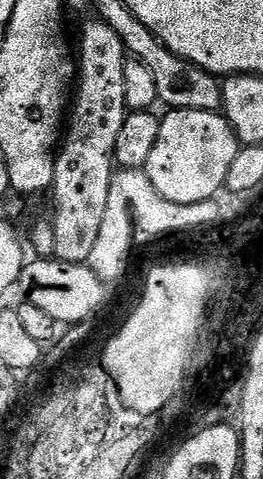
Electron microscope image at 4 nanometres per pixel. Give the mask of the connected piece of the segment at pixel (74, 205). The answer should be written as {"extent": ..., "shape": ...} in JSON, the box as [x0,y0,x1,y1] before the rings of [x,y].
{"extent":[50,20,130,263],"shape":[[[99,20],[85,24],[84,31],[80,34],[80,50],[78,46],[78,81],[74,86],[74,101],[66,118],[66,137],[56,155],[54,180],[50,191],[52,206],[56,209],[50,215],[54,228],[55,261],[87,263],[90,252],[94,252],[98,231],[102,229],[102,216],[106,216],[106,200],[110,196],[114,173],[114,144],[118,140],[118,132],[122,132],[124,115],[129,113],[126,104],[126,64],[129,60],[130,55],[125,50],[118,32],[114,32],[110,24]]]}

